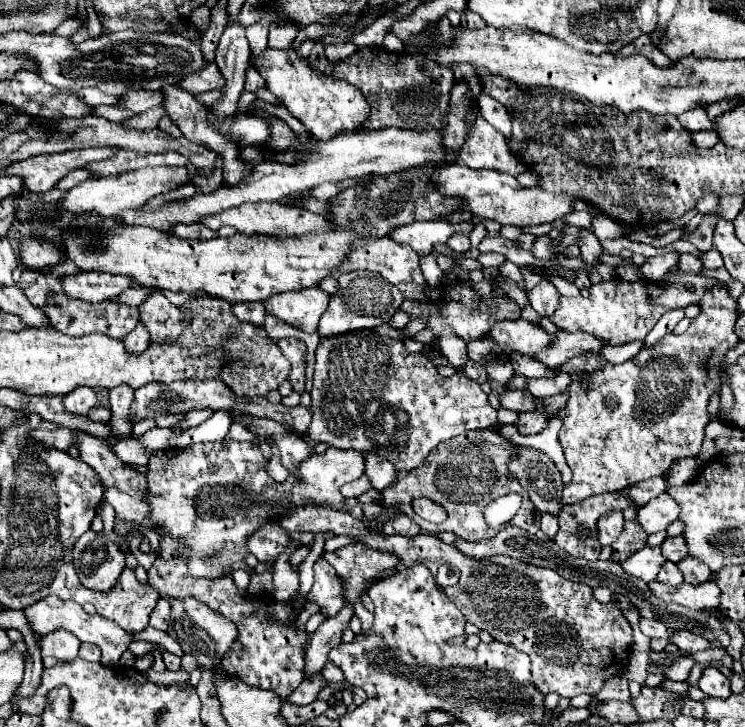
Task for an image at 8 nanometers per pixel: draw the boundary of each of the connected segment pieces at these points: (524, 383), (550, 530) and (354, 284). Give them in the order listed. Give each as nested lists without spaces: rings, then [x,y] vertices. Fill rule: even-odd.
[[[514,375],[512,377],[512,381],[506,385],[506,389],[508,391],[524,391],[524,393],[528,393],[528,377],[524,377],[524,375]]]
[[[542,513],[542,521],[540,521],[540,529],[552,539],[556,535],[556,529],[558,529],[558,521],[556,521],[556,515],[552,513]]]
[[[354,271],[338,277],[338,293],[330,297],[330,305],[320,317],[318,335],[336,337],[340,333],[350,333],[352,329],[372,329],[380,323],[390,321],[390,317],[400,309],[402,293],[380,275],[372,271]]]

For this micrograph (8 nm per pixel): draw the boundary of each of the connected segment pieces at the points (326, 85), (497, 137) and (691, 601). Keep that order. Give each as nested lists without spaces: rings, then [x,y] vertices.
[[[266,49],[260,57],[252,59],[254,67],[260,71],[260,75],[266,79],[268,89],[284,101],[286,109],[304,123],[308,133],[316,137],[318,141],[330,141],[336,137],[336,133],[344,131],[358,131],[362,129],[362,123],[368,119],[370,105],[364,93],[360,89],[354,89],[346,81],[332,79],[312,67],[304,59],[298,59],[294,49]]]
[[[486,121],[482,125],[472,125],[472,129],[468,129],[468,141],[464,141],[458,159],[460,163],[474,169],[484,167],[510,175],[518,175],[524,171],[524,165],[508,149],[504,135],[498,133]]]
[[[650,581],[648,587],[662,601],[674,601],[674,603],[690,607],[690,609],[704,609],[704,607],[720,605],[720,589],[714,581],[706,581],[704,585],[682,583],[676,589],[672,589],[670,585],[664,585],[660,581]]]

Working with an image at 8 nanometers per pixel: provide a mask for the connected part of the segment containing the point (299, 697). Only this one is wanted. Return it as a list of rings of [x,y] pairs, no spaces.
[[[316,675],[314,679],[304,679],[298,689],[292,691],[292,695],[286,699],[292,705],[308,705],[316,701],[316,695],[320,689],[326,687],[326,679],[322,675]]]

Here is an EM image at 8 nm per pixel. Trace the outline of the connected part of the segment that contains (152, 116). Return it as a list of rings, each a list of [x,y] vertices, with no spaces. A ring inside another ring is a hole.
[[[158,105],[158,107],[152,107],[152,109],[148,109],[148,111],[144,111],[144,113],[140,113],[140,115],[132,117],[132,119],[124,121],[122,125],[124,125],[124,129],[154,131],[154,129],[158,129],[160,119],[164,119],[164,117],[168,117],[168,113],[164,113],[164,107],[162,107],[162,105]]]

